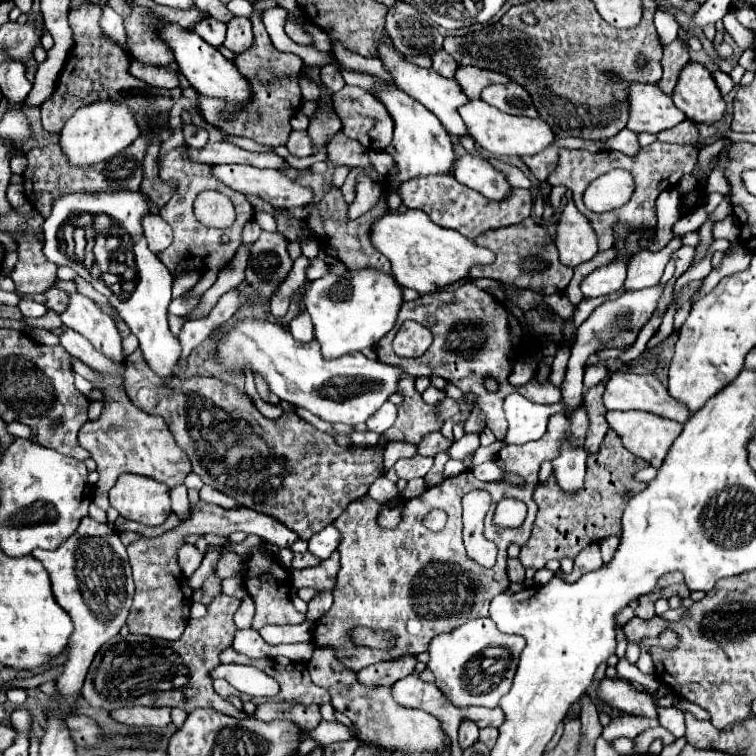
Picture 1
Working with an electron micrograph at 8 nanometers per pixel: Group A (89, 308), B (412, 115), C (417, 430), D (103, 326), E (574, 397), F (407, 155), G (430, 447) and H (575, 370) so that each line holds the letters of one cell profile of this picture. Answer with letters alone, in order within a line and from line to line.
A D
B F
C
E H
G

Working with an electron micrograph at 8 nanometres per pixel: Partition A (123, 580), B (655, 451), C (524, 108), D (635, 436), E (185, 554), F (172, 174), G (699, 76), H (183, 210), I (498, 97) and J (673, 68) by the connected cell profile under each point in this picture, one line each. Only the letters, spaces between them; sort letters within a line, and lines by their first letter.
A
B D
C I
E
F H
G
J

